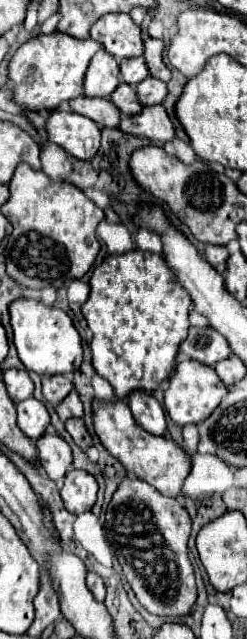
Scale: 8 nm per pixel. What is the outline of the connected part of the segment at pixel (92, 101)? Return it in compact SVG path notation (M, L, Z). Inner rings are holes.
M75 97L69 101L71 109L79 115L85 115L93 119L95 123L101 123L105 127L119 127L121 111L109 101L109 99L95 99L95 97Z

